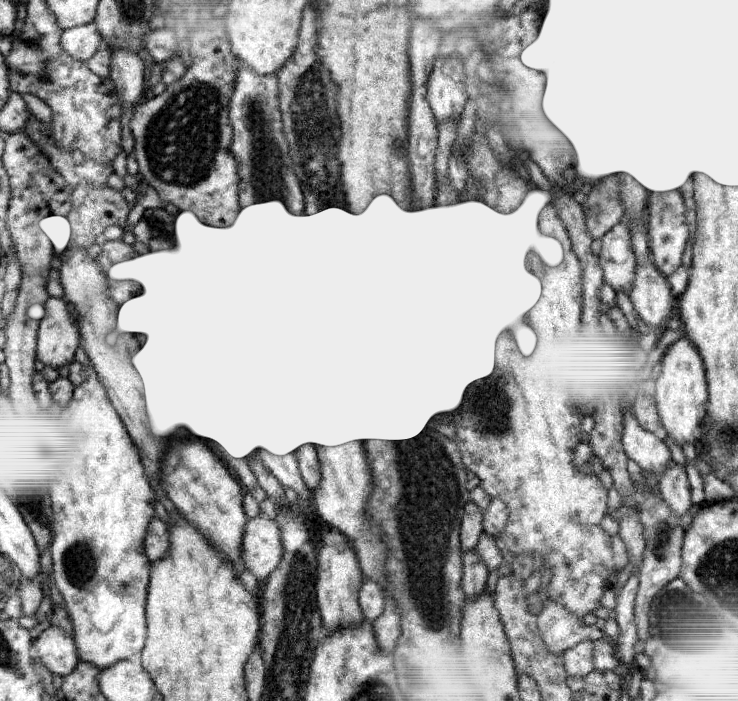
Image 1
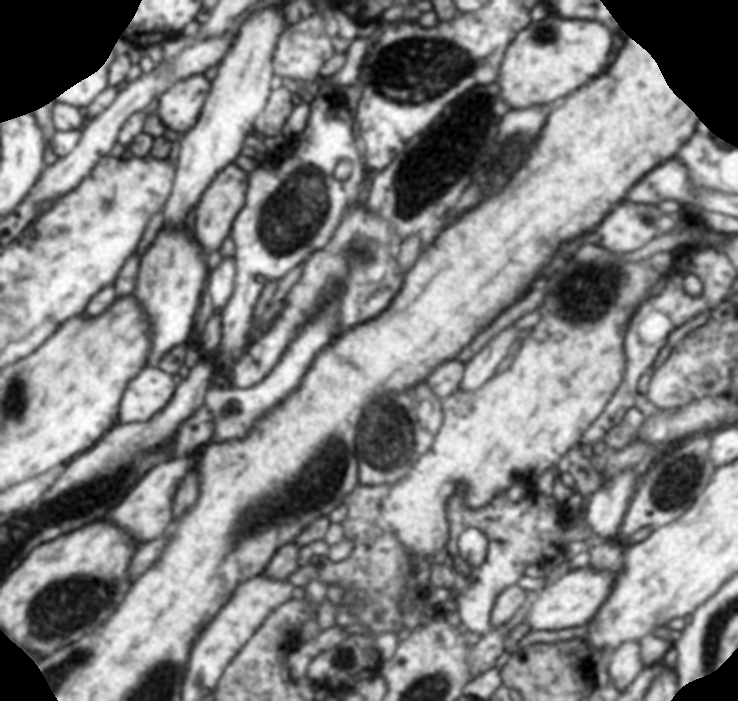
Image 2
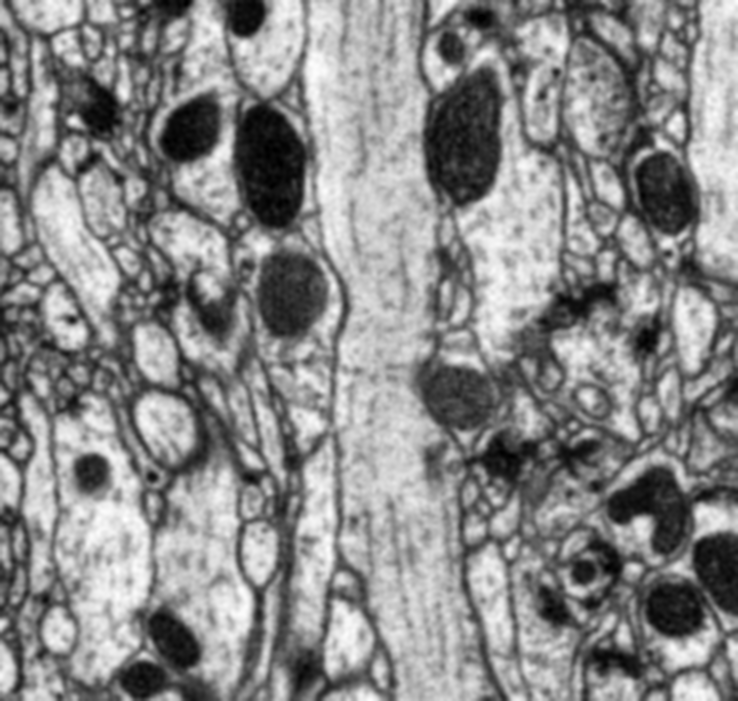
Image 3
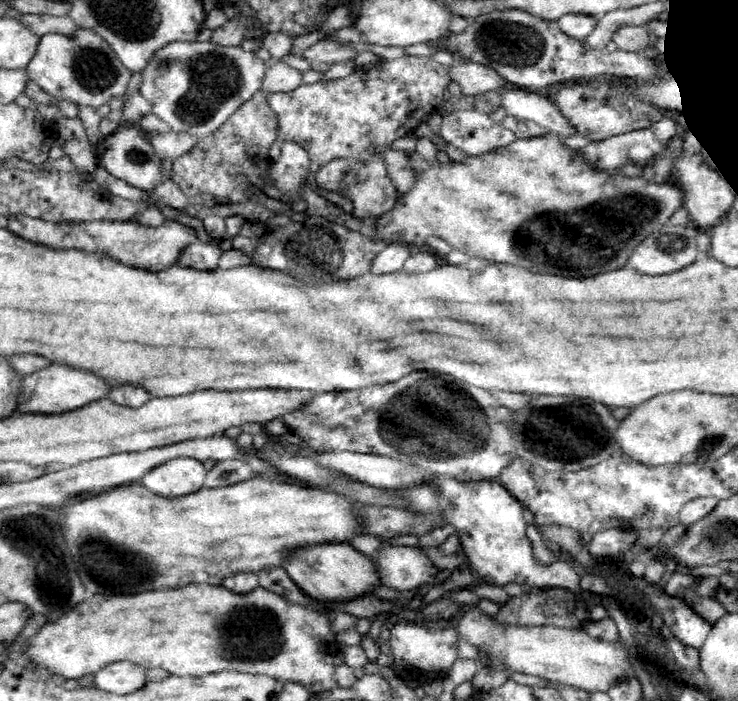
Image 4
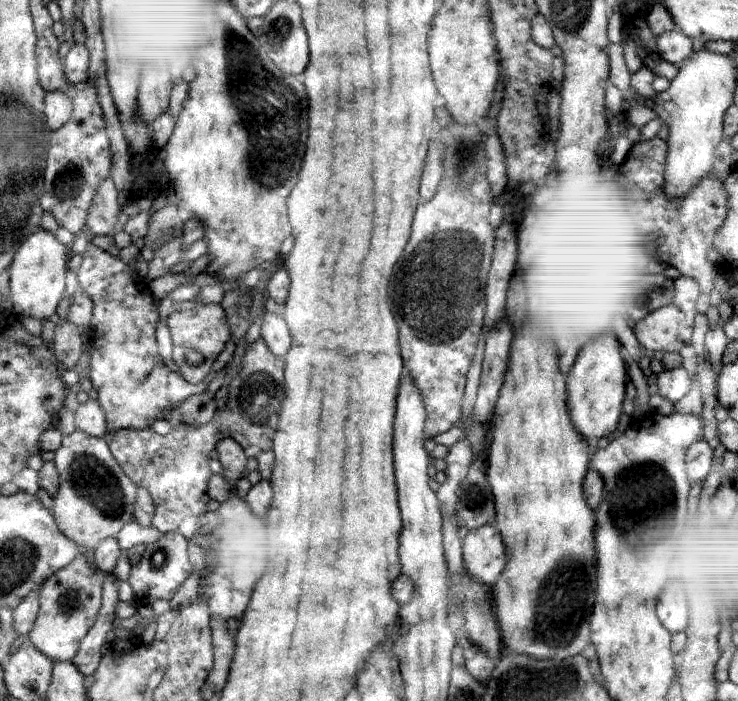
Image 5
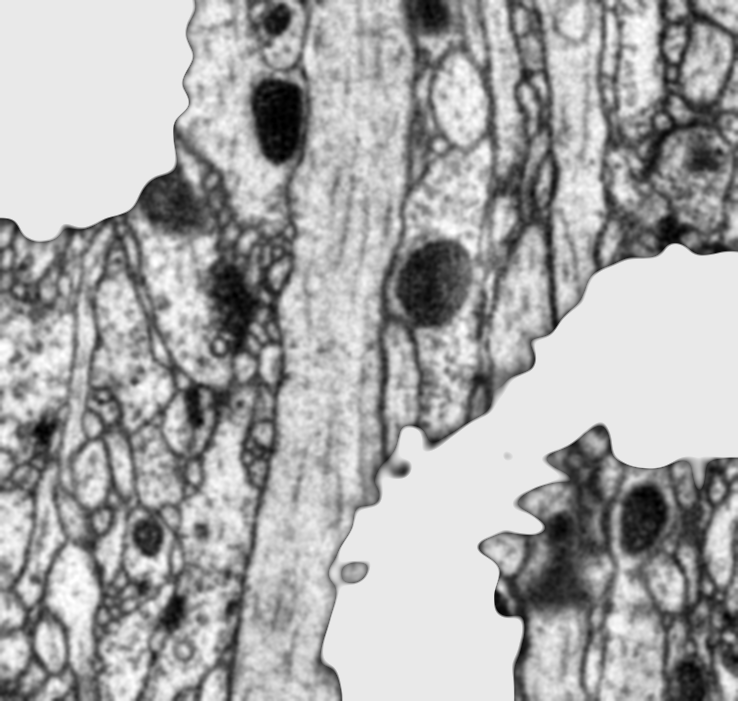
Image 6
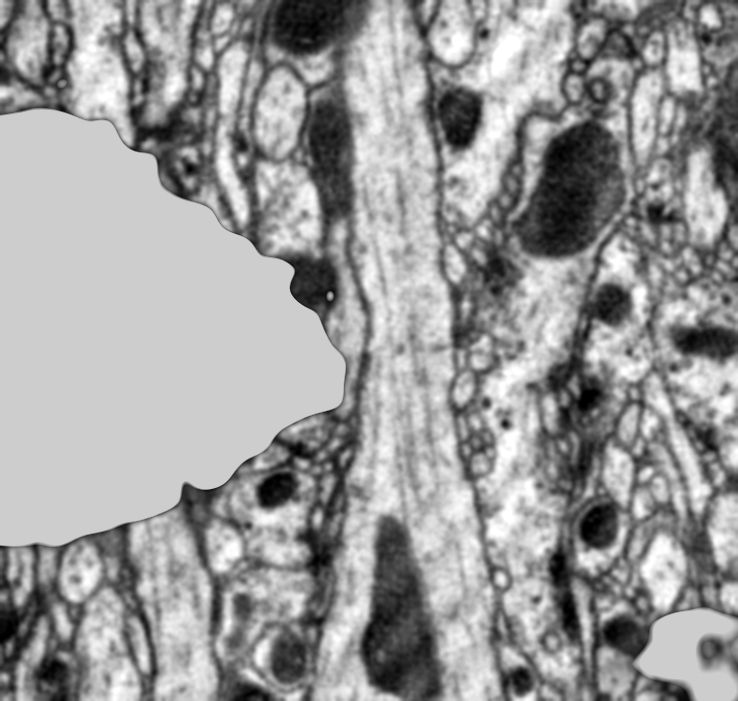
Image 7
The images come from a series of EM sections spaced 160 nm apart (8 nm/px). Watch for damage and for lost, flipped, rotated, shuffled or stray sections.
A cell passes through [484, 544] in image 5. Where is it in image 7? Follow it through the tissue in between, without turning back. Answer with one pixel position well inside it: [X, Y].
[223, 543]

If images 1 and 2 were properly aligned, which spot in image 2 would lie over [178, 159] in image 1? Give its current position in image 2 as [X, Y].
[390, 81]

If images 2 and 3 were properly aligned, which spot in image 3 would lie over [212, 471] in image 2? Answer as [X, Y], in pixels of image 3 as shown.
[358, 548]

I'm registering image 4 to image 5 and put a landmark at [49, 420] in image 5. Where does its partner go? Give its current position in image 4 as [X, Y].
[276, 37]

